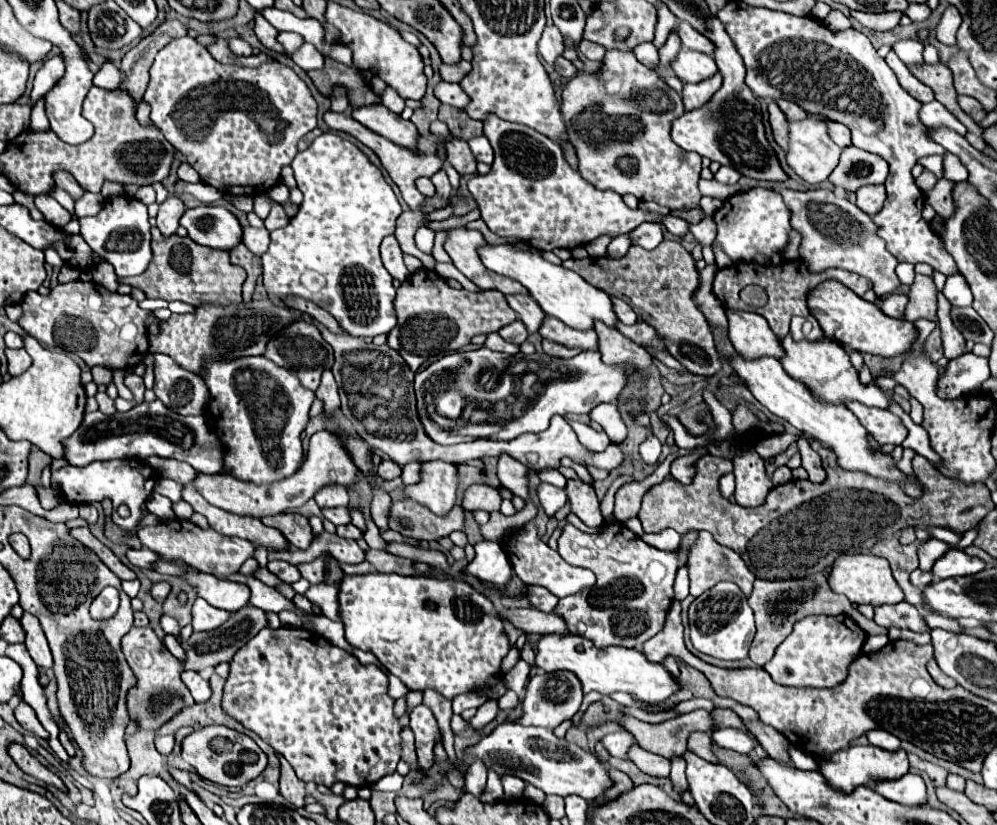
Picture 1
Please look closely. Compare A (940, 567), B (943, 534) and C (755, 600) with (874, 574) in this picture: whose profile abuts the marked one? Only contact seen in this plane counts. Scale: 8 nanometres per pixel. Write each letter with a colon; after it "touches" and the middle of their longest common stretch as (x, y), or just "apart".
A: apart
B: apart
C: touches (836, 592)

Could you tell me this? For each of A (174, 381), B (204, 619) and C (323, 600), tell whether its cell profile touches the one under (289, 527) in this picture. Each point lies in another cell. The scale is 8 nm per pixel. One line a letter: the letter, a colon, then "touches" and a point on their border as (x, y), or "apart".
A: apart
B: apart
C: apart

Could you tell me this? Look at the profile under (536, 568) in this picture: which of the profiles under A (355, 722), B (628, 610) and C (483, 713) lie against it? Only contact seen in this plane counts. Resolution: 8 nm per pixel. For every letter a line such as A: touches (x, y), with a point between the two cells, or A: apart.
A: apart
B: touches (578, 567)
C: apart

